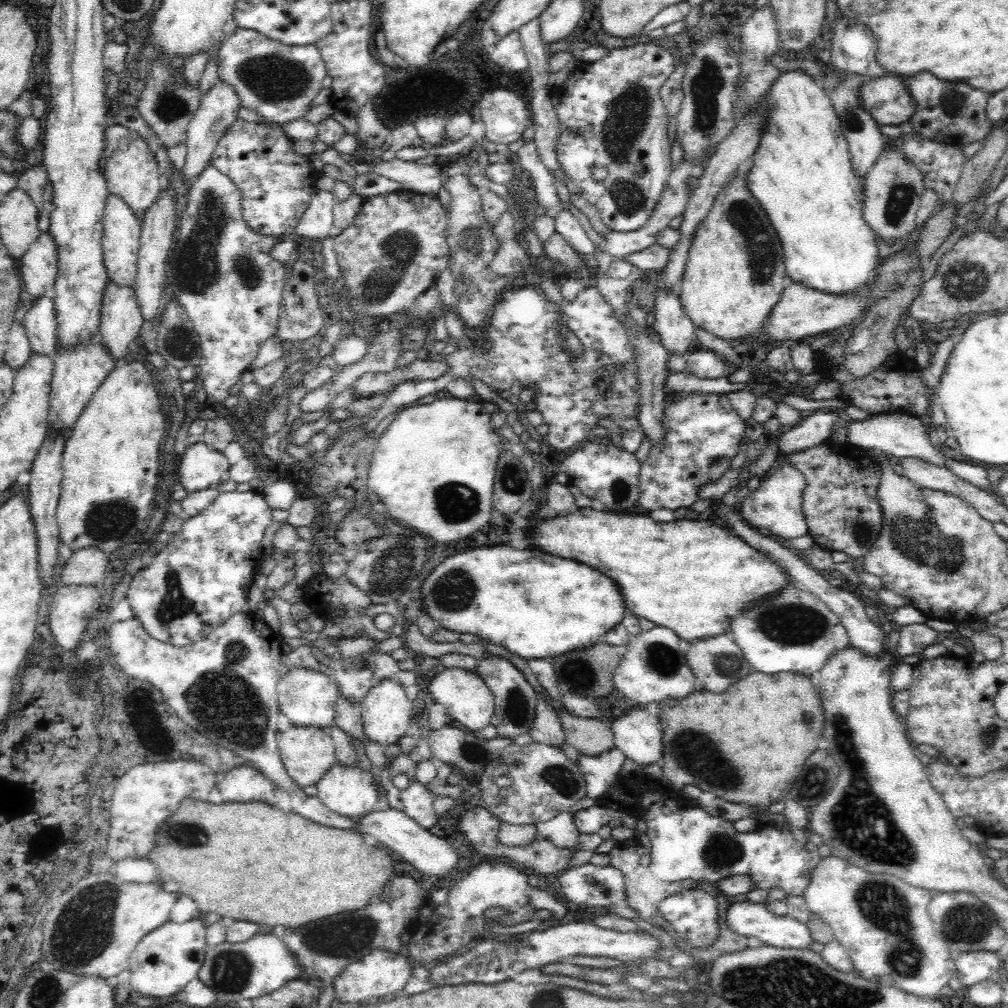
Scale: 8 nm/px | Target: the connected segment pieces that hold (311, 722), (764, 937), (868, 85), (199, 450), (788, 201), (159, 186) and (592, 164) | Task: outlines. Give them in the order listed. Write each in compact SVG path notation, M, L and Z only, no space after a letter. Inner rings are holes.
M291 667L291 671L285 674L277 684L279 710L286 715L294 727L316 727L319 729L324 729L326 726L333 727L338 694L338 687L330 680L329 676L307 668Z
M743 898L742 900L744 902L734 902L732 906L726 908L723 928L727 932L734 931L734 933L746 938L755 936L762 944L776 948L808 949L812 944L810 931L804 923L790 917L790 915L776 916L767 909L766 903L756 904Z
M896 75L876 78L861 84L858 90L860 107L880 126L899 126L914 111L914 101Z
M201 440L184 448L174 475L175 481L190 494L208 486L214 487L226 475L228 466L223 453L211 449Z
M792 70L787 72L779 72L778 79L775 79L770 88L766 88L766 94L762 98L758 98L758 102L750 102L748 110L742 114L742 117L751 115L752 113L760 113L762 115L762 131L763 134L759 139L759 146L750 160L750 168L744 179L746 179L746 187L750 191L750 195L758 201L758 205L766 213L768 221L776 235L780 238L782 245L782 256L787 276L792 278L794 283L812 288L820 292L829 292L830 294L842 294L842 292L856 292L860 288L865 288L867 283L872 280L871 276L874 270L874 264L878 262L878 248L876 247L876 235L874 231L868 227L864 217L862 217L863 204L863 185L860 185L860 179L856 177L856 173L852 171L850 165L850 155L848 155L847 141L842 135L842 127L837 112L834 110L832 99L827 96L826 90L818 86L816 81L805 71Z
M111 125L105 130L105 144L101 156L104 160L104 179L110 195L122 199L134 214L146 212L158 200L164 187L163 175L158 171L154 154L144 140L130 138L121 125Z
M636 40L632 46L614 48L613 50L610 50L610 48L606 49L606 54L592 63L578 64L576 69L569 74L567 80L561 86L552 87L551 99L554 108L558 113L560 122L565 124L567 128L566 132L562 133L560 140L558 140L559 163L568 178L578 186L581 197L590 202L594 208L598 209L604 224L606 224L611 231L623 233L638 230L648 218L650 218L654 207L658 204L658 200L660 200L668 177L673 171L672 167L670 167L671 147L668 139L669 116L666 114L664 102L662 101L662 97L660 97L660 89L670 78L676 66L677 62L674 61L674 56L672 56L670 52L666 52L666 50L657 45L656 42L642 42L642 40ZM597 166L603 166L607 170L607 176L602 180L595 180L594 177L592 177L592 171Z

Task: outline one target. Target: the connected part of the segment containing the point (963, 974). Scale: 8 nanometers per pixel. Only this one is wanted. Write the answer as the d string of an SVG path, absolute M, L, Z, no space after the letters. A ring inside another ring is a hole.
M994 951L961 952L954 960L955 976L964 990L977 982L998 978L1002 972L1002 962Z

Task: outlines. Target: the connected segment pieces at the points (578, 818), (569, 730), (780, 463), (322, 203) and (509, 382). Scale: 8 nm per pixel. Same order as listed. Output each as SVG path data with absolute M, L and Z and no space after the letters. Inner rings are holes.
M597 804L574 812L574 825L580 834L597 833L604 825L621 823L629 829L637 828L636 815L618 812Z
M556 711L562 721L565 742L574 746L580 755L600 756L615 747L614 733L608 719L580 718L568 711Z
M780 454L774 462L774 470L769 474L768 480L762 481L761 486L740 503L739 513L743 517L742 520L756 531L786 540L807 536L809 530L802 509L805 485L804 475L790 463L785 462L783 454Z
M317 189L295 228L295 235L306 240L323 240L328 237L333 224L332 206L335 203L333 192Z
M523 280L501 295L499 302L493 307L488 328L480 338L474 339L474 346L462 347L442 358L448 368L440 378L411 380L399 384L362 427L367 431L375 430L379 421L398 407L407 404L410 406L415 400L427 394L443 393L445 386L451 380L462 378L472 382L476 379L503 395L507 395L513 385L520 386L521 390L530 388L533 391L531 401L542 415L543 423L548 426L548 432L544 437L551 450L565 452L574 447L578 448L586 441L596 440L591 432L600 426L601 419L609 418L616 421L621 418L639 417L641 396L637 377L637 352L630 342L628 331L621 322L621 316L613 312L613 308L595 284L584 288L572 302L564 299L560 304L555 304L546 298L537 285ZM568 331L573 332L578 338L581 344L580 352L568 348L567 338L564 335Z

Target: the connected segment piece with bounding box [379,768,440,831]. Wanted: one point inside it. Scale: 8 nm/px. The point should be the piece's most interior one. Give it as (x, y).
(417, 804)

